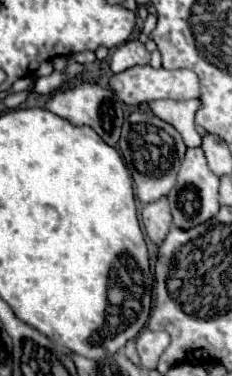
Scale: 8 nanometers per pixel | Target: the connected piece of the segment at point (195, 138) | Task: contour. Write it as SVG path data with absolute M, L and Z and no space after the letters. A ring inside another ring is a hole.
M187 99L187 101L153 101L149 103L151 111L171 123L183 137L187 147L199 147L201 135L195 131L195 113L201 107L201 99Z

